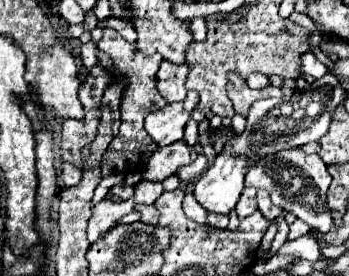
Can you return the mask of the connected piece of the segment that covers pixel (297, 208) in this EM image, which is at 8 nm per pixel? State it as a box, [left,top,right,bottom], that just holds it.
[245,148,331,234]

